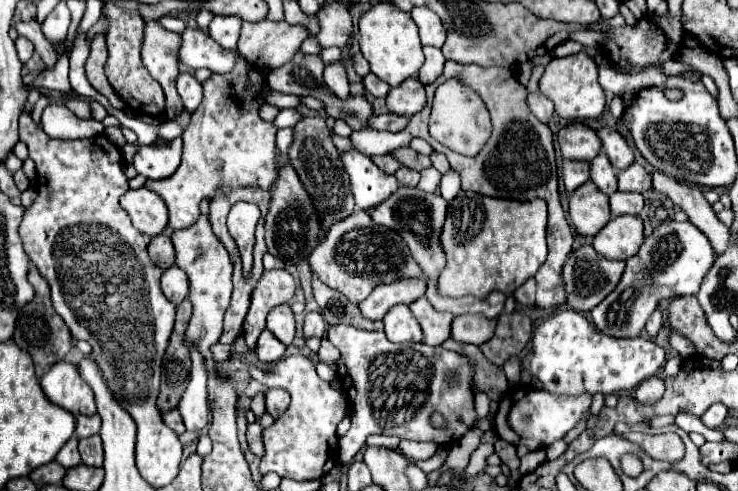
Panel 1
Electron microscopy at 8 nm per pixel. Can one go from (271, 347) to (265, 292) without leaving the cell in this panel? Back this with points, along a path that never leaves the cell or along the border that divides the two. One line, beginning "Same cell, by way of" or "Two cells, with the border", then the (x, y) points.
Two cells, with the border (255, 351), (256, 343), (258, 342), (258, 339), (260, 338), (262, 331), (264, 331), (265, 328), (267, 328)

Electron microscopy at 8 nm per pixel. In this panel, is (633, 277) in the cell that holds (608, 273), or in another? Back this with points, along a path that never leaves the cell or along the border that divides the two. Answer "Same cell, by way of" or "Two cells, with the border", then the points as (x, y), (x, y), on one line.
Two cells, with the border (588, 314), (616, 288), (624, 274), (626, 262)

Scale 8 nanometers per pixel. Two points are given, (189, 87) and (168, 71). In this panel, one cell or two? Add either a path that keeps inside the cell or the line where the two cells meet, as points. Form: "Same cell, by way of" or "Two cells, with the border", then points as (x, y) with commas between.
Two cells, with the border (179, 74), (179, 77), (177, 78), (177, 90), (180, 94), (183, 103), (183, 109)

